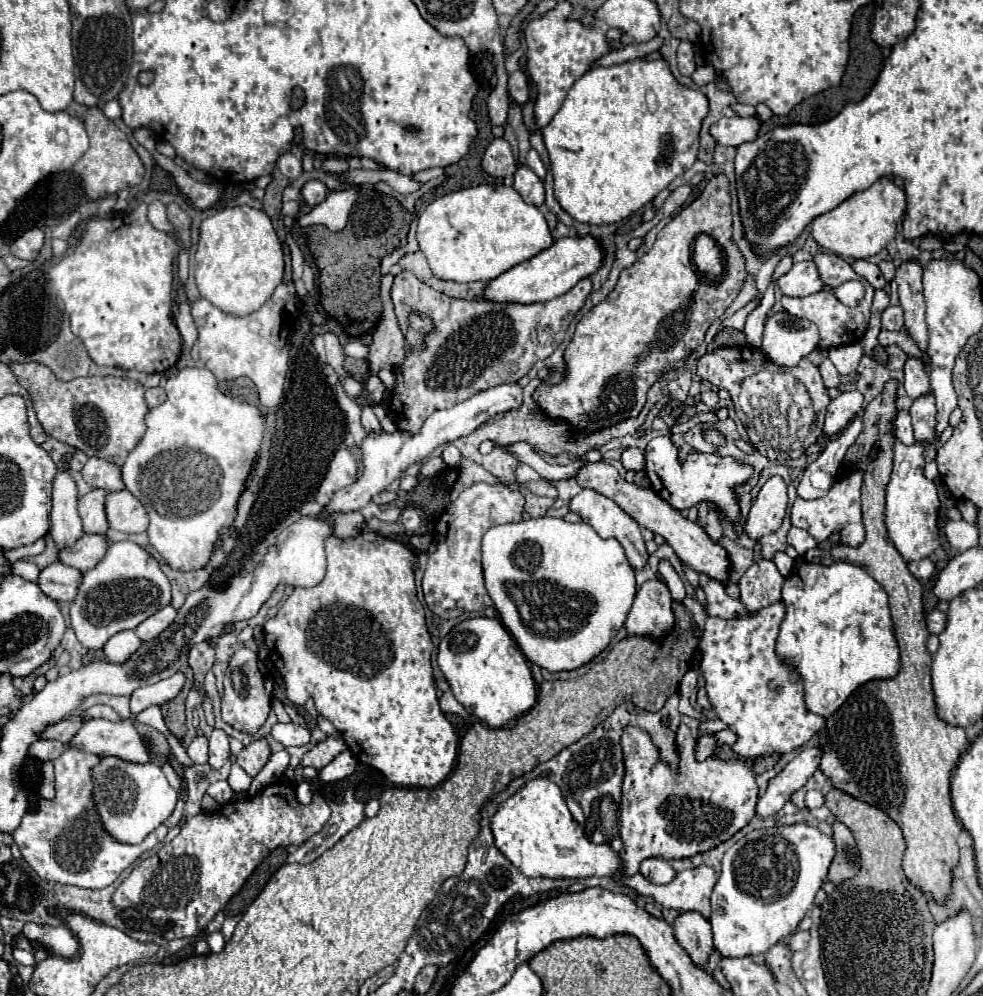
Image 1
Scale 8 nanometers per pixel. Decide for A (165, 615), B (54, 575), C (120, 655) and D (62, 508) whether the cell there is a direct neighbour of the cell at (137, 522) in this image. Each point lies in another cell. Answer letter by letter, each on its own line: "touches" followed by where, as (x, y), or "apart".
A: apart
B: apart
C: apart
D: apart

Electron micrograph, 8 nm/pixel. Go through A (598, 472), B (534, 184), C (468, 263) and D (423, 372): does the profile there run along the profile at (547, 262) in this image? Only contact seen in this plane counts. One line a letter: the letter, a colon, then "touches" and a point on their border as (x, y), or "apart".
A: apart
B: apart
C: touches (520, 263)
D: touches (534, 302)

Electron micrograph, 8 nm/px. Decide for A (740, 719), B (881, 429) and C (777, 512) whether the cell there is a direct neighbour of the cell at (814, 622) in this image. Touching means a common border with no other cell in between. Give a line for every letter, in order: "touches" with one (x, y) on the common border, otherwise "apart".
A: touches (794, 666)
B: touches (889, 614)
C: apart

